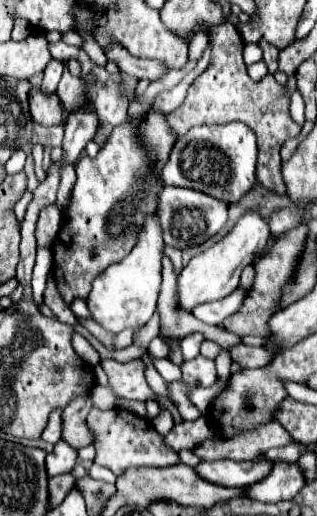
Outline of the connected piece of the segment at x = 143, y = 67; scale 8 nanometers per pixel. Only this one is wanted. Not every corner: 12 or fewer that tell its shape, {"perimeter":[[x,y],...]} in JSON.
{"perimeter":[[121,45],[105,51],[121,73],[157,81],[169,69],[163,61],[139,59]]}

